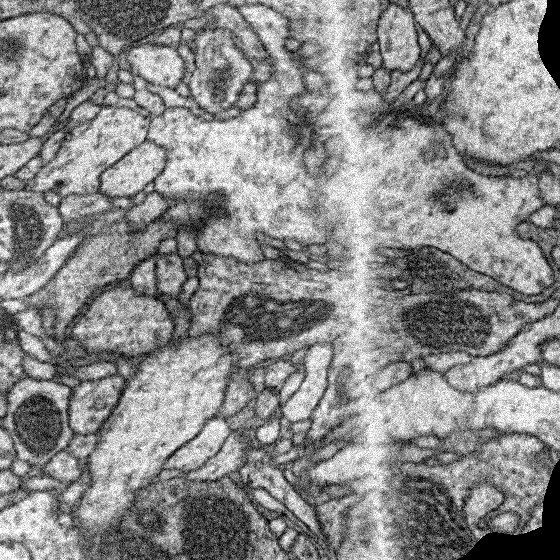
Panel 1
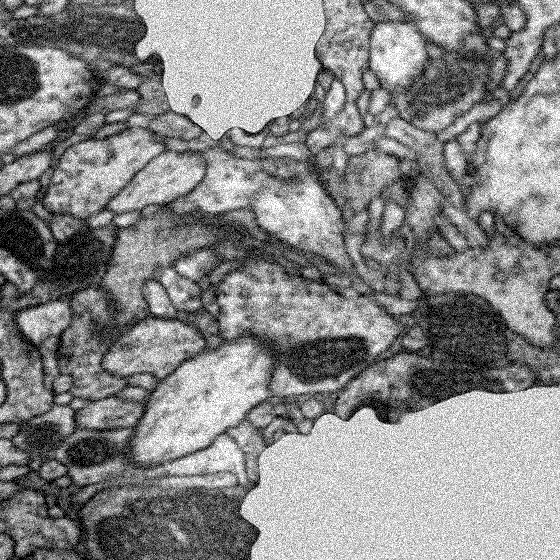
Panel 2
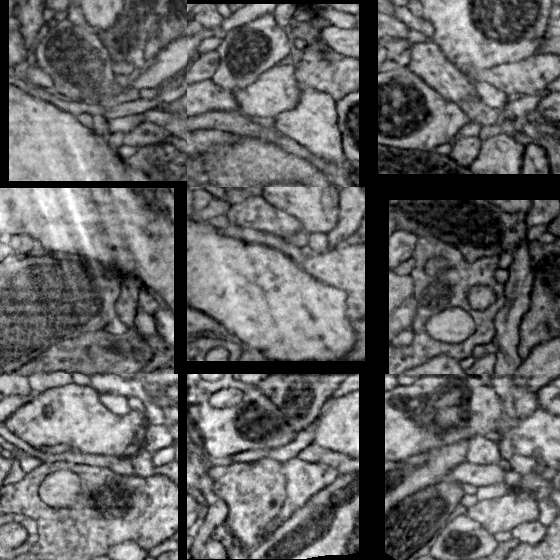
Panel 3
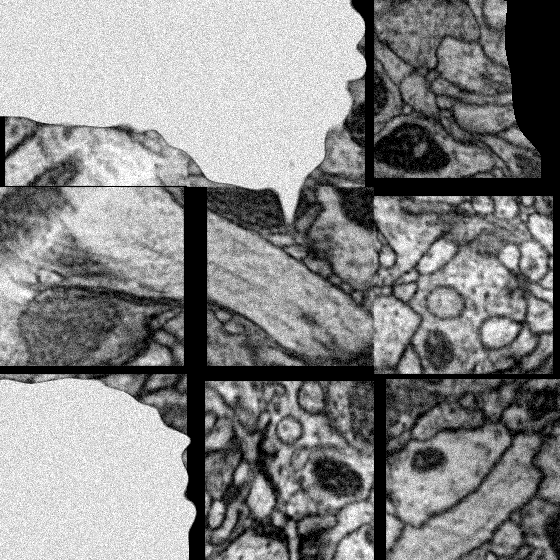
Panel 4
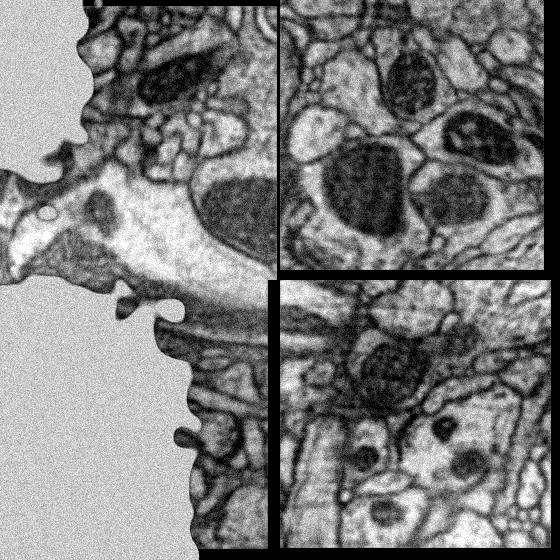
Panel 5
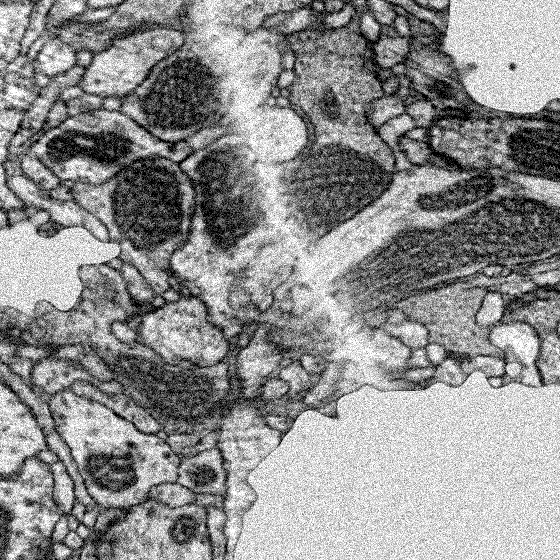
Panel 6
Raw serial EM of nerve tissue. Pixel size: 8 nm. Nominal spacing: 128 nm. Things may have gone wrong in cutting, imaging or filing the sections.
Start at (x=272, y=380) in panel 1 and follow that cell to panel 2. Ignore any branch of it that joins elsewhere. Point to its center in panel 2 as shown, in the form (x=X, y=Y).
(x=312, y=409)

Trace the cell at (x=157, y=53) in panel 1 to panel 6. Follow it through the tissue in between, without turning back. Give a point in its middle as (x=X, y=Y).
(x=282, y=135)

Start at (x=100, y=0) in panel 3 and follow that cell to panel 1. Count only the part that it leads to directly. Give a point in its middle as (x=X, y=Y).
(x=400, y=46)

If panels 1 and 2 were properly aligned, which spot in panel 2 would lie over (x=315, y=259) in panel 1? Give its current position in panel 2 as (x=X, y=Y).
(x=352, y=293)

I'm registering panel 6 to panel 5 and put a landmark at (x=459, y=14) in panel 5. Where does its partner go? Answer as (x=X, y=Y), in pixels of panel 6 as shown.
(x=109, y=30)

